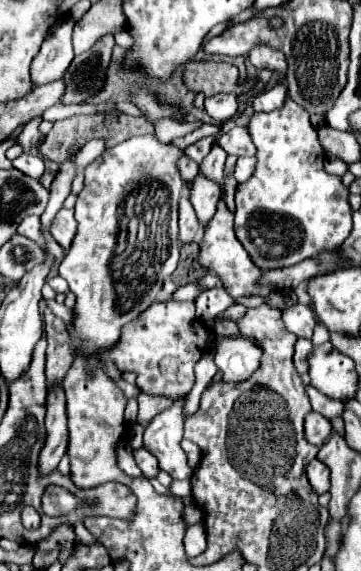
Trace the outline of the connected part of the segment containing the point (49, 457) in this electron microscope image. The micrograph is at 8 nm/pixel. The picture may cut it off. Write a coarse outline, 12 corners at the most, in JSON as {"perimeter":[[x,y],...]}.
{"perimeter":[[65,394],[47,396],[41,476],[55,472],[67,450]]}

